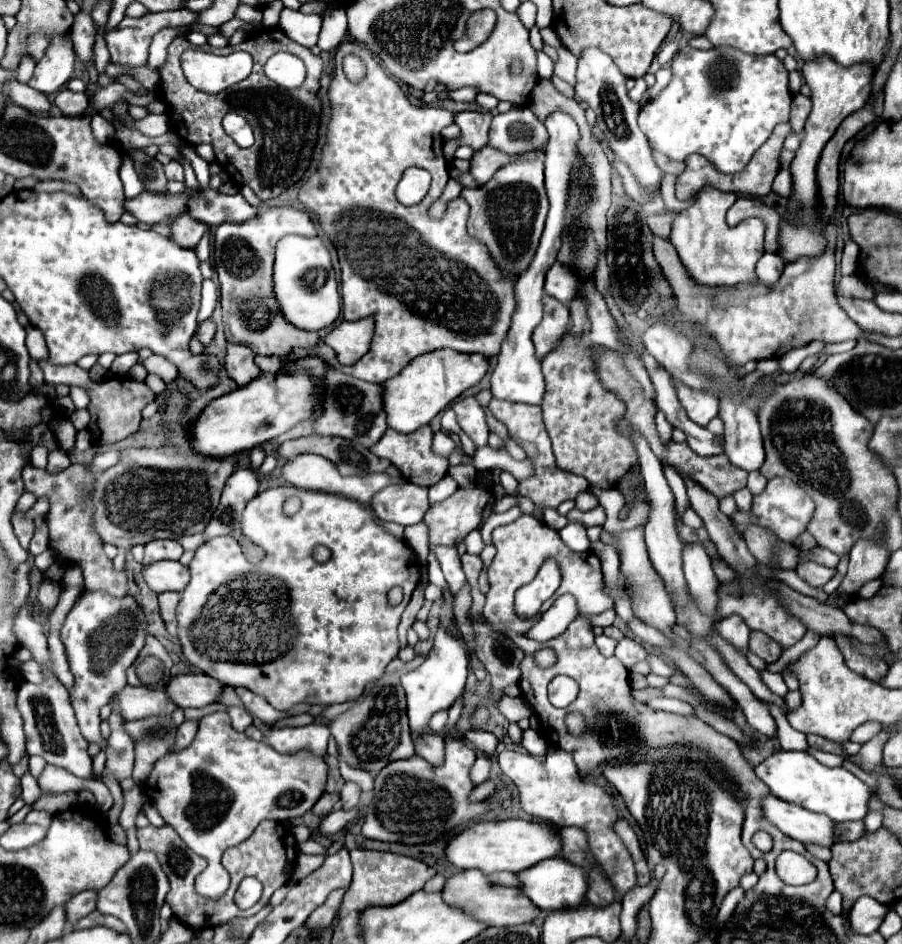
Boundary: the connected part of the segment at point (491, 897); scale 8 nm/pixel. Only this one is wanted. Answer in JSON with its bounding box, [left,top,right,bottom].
[442,869,540,927]

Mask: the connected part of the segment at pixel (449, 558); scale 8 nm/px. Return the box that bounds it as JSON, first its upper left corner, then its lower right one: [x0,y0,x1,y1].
[430,545,466,593]

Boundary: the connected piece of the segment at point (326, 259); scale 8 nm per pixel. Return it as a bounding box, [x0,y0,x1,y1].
[274,235,340,331]

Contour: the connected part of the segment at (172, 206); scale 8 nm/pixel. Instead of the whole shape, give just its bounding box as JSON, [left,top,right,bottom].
[124,193,188,225]

